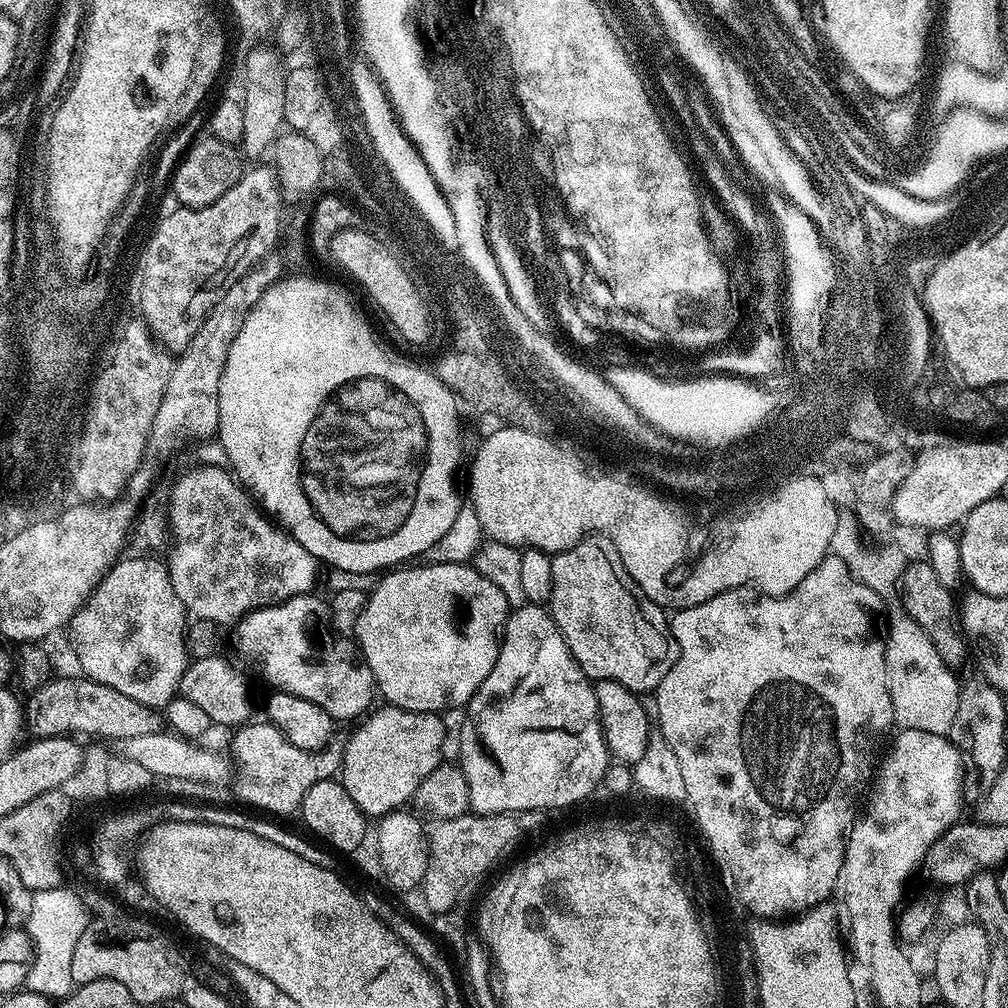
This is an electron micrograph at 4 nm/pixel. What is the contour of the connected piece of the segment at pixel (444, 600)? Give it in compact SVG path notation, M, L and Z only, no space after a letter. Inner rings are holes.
M421 563L421 568L408 568L412 566L400 566L395 570L388 570L376 584L376 589L370 592L366 606L356 623L354 633L355 643L358 645L364 663L370 666L375 687L385 696L389 705L397 708L405 708L411 712L434 712L443 713L443 708L456 708L467 705L472 695L486 682L486 674L494 670L494 662L500 653L500 637L504 635L504 623L508 621L510 611L510 598L502 592L489 578L484 577L471 563L457 564L428 564Z

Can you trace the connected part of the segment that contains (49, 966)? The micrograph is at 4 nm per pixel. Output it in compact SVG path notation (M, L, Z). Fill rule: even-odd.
M68 886L32 893L30 914L26 917L26 931L32 940L34 958L26 984L29 989L42 992L49 998L63 998L74 988L70 961L74 959L74 946L78 946L78 938L82 938L90 923L89 912L80 895L79 891L71 892Z

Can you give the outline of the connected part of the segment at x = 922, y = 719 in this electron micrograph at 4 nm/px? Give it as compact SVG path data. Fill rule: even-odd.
M896 622L898 630L894 630L894 640L884 640L884 657L886 658L886 678L892 699L892 718L901 729L926 730L926 734L948 736L954 726L954 718L958 713L961 683L956 682L955 673L942 662L938 650L934 650L934 642L924 633L920 626L906 626L904 622Z

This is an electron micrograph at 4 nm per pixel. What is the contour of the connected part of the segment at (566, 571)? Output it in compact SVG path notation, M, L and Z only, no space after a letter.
M599 534L585 536L574 547L555 553L552 569L552 620L585 676L593 681L613 680L637 694L648 694L657 688L670 667L670 620L656 605L659 603L631 580L610 538Z

